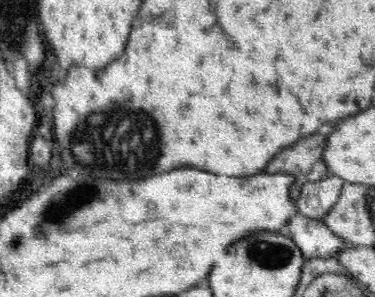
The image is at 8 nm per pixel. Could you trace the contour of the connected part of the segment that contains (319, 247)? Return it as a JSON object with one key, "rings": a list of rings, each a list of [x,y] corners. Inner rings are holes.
{"rings":[[[303,214],[295,215],[285,234],[299,246],[305,259],[335,257],[341,249],[351,246],[333,234],[322,220],[311,219]]]}

